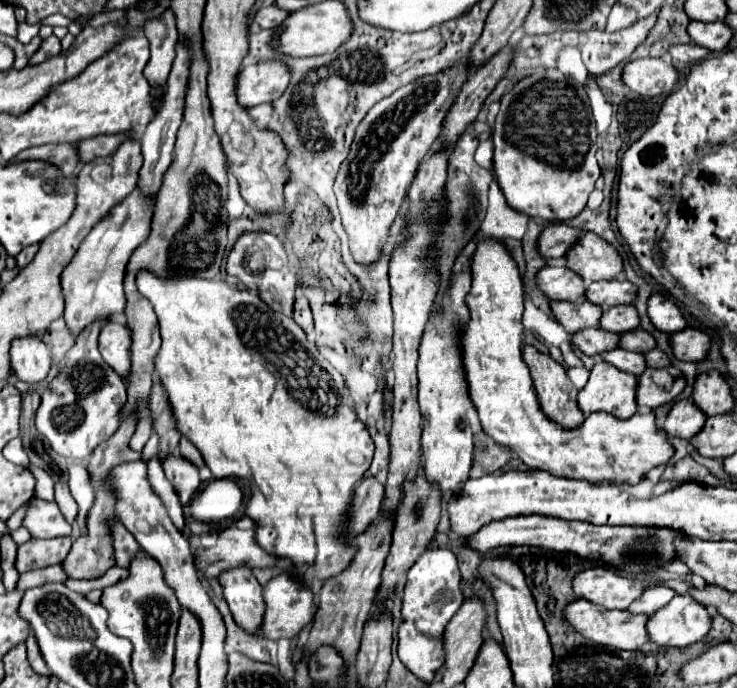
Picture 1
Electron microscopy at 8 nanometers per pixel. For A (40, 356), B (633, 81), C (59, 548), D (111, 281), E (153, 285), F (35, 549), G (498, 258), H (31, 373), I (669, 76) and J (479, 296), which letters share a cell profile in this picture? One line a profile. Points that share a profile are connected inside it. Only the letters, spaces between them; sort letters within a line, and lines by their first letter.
A H
B I
C F
D
E
G J

